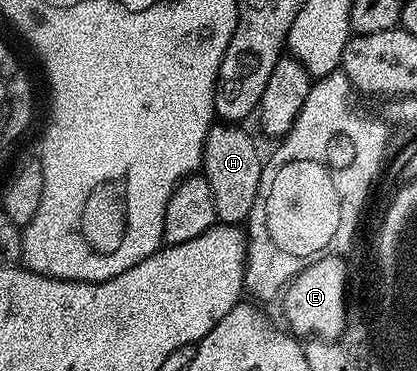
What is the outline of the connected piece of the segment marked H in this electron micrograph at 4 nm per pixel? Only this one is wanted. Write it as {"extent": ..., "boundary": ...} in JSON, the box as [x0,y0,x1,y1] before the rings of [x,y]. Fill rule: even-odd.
{"extent":[202,121,262,225],"boundary":[[[216,121],[209,126],[204,142],[204,157],[202,160],[202,174],[205,181],[210,185],[210,193],[214,193],[214,209],[216,218],[222,223],[231,223],[240,225],[248,218],[251,213],[256,199],[261,198],[260,192],[260,163],[262,167],[262,155],[256,148],[256,143],[247,135],[246,132],[240,131],[239,126],[229,125],[223,121]]]}

